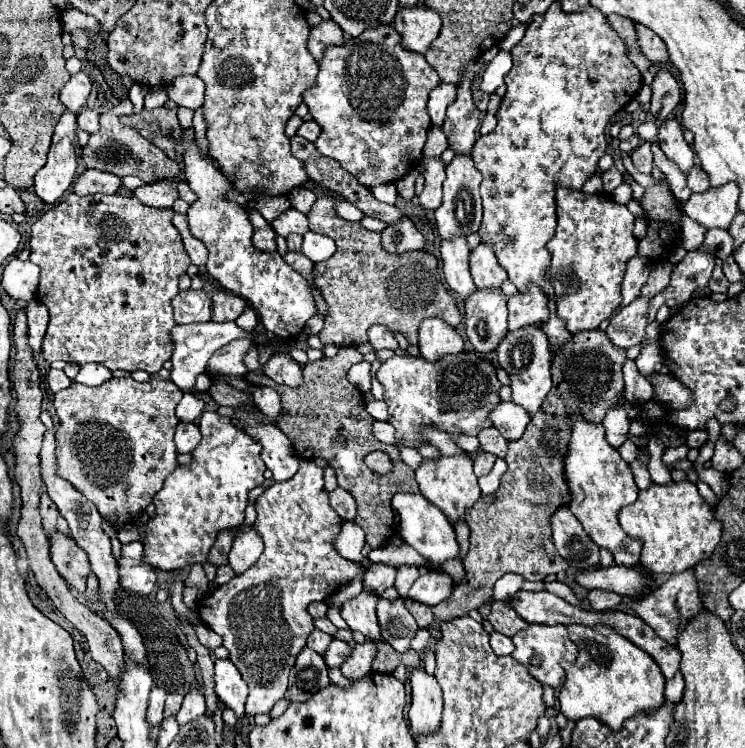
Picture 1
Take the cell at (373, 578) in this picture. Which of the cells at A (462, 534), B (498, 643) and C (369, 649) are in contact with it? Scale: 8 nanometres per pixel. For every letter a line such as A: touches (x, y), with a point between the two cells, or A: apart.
A: apart
B: apart
C: apart

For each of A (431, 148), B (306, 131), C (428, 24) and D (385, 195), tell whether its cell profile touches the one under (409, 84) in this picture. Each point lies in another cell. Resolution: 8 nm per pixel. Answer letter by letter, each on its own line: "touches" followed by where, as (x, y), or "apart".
A: touches (425, 140)
B: touches (319, 127)
C: touches (402, 43)
D: touches (381, 183)

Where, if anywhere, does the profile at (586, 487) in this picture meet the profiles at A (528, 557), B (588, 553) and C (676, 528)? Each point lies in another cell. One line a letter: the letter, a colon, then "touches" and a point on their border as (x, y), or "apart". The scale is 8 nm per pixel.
A: touches (567, 450)
B: touches (583, 527)
C: touches (625, 531)

